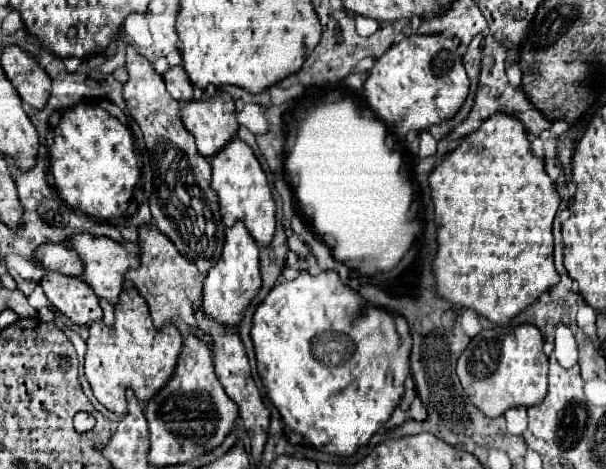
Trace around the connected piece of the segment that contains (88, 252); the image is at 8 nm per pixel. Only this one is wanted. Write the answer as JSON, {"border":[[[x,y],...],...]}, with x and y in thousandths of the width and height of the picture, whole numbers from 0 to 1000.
{"border":[[[142,493],[116,501],[109,522],[112,522],[112,531],[119,531],[135,552],[135,599],[142,599],[162,633],[191,650],[195,629],[201,620],[201,599],[205,599],[201,586],[211,574],[218,574],[218,565],[224,565],[224,539],[205,535],[205,527],[198,518],[185,514],[182,505],[158,505],[158,501],[142,497]]]}

